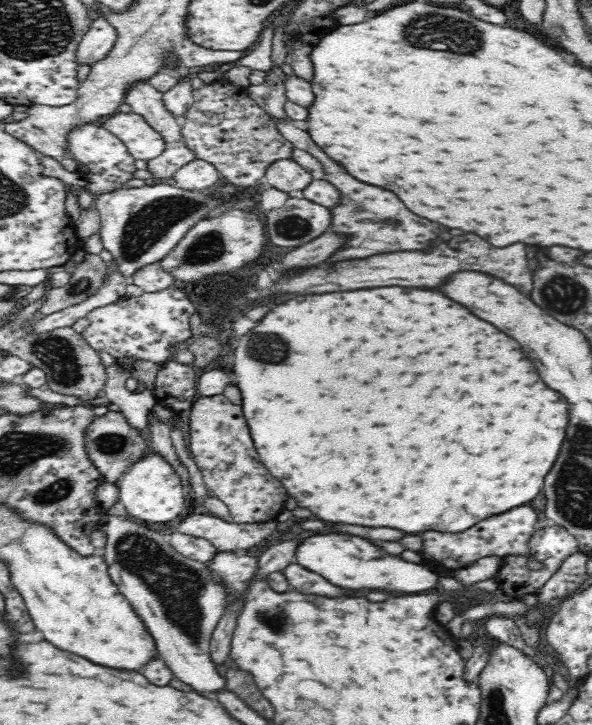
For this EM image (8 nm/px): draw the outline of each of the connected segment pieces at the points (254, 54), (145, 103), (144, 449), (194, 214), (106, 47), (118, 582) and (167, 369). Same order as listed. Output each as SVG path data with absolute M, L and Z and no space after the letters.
M270 20L267 22L265 29L260 33L260 41L257 46L249 54L240 58L236 63L228 62L220 65L219 70L224 73L236 65L264 72L270 70L273 64L271 60L273 36L272 20Z
M149 81L134 83L126 93L125 103L132 107L134 113L140 113L162 135L165 143L182 140L181 120L172 116L171 111L164 106L163 93Z
M108 411L103 416L95 416L85 430L85 449L89 459L100 471L105 482L115 483L130 465L150 452L146 430L136 430L127 423L120 411Z
M164 181L160 184L127 187L98 195L95 197L92 208L100 214L101 228L99 233L102 237L104 250L112 253L114 263L118 265L120 273L130 279L143 266L154 264L168 256L193 226L209 216L210 212L218 207L218 204L230 203L221 199L219 201L206 195L205 190L184 190L174 184L170 185L169 181Z
M104 15L91 21L90 30L82 37L76 51L78 64L92 66L110 52L118 36L117 30L107 23Z
M104 511L101 516L101 524L100 529L105 532L106 535L106 543L103 547L101 554L103 555L103 559L106 561L108 565L108 572L110 578L114 581L114 584L118 587L118 590L124 594L126 598L128 598L128 602L132 604L132 608L138 612L138 616L144 620L144 624L146 624L146 628L148 628L148 632L154 636L154 640L156 640L156 646L158 646L158 652L160 652L160 658L164 660L166 666L169 666L170 670L174 672L174 676L178 678L178 680L182 680L182 682L186 682L186 684L190 684L196 692L202 692L202 694L206 694L206 692L218 692L218 690L222 691L226 689L226 679L220 676L218 670L216 669L217 664L212 662L211 654L210 654L210 640L212 640L212 635L214 632L214 628L218 624L218 620L225 612L225 600L227 597L226 589L221 582L215 582L213 580L213 576L211 575L210 569L207 567L207 563L203 563L197 560L192 560L175 550L175 548L169 543L167 533L160 533L146 526L143 526L140 521L134 522L128 516L116 516L108 511Z
M170 360L162 364L162 369L157 372L154 384L156 403L173 411L175 415L183 409L190 409L197 397L196 374L191 365L181 365Z

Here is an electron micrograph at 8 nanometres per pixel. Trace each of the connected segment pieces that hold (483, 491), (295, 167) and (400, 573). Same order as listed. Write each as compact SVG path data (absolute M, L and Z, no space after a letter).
M370 288L352 292L296 296L280 306L274 306L256 328L240 336L234 350L235 385L240 389L244 416L254 446L264 466L286 486L288 494L300 508L308 508L318 518L328 522L344 522L368 528L398 528L404 532L462 532L492 514L502 514L510 508L522 506L538 496L544 476L554 466L560 454L568 428L568 404L556 390L548 388L538 376L534 364L524 356L520 344L494 328L492 324L470 314L462 304L452 302L434 290L422 288Z
M292 158L277 160L265 172L270 186L282 192L304 190L313 181L312 175Z
M318 534L310 536L308 540L304 538L300 548L296 550L296 562L312 572L318 572L336 586L354 590L368 588L418 594L438 584L438 576L434 576L434 572L426 566L404 562L398 556L388 556L384 550L370 544L368 540L350 534Z

